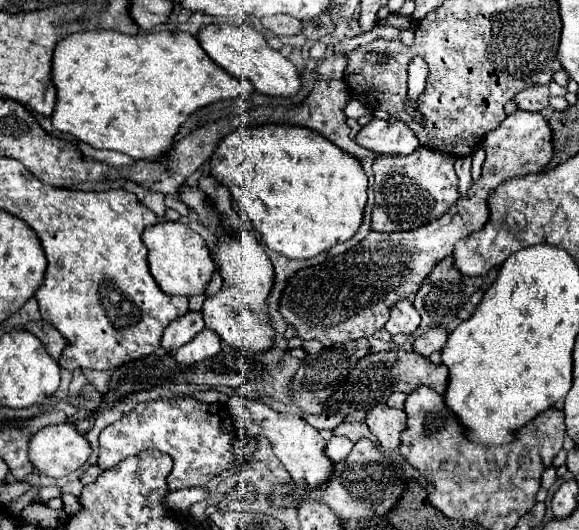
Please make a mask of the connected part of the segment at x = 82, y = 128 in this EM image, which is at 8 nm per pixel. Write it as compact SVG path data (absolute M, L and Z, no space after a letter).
M118 30L76 32L62 38L54 50L54 86L58 90L52 124L92 148L116 150L134 160L158 162L174 144L182 122L208 104L230 98L250 99L254 88L248 80L222 70L202 50L200 42L185 31L159 31L148 34L120 34Z

